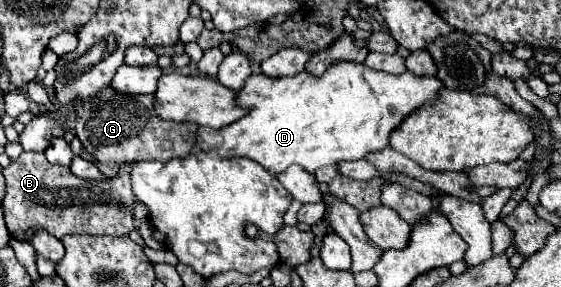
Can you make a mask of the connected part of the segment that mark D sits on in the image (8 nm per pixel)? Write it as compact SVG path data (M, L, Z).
M335 61L321 77L307 71L281 79L271 79L263 73L251 75L245 81L245 87L237 93L237 103L241 103L241 107L251 107L251 111L223 129L201 129L197 135L197 149L211 151L217 145L217 153L221 157L249 157L275 175L283 173L289 165L301 165L313 173L319 167L365 159L369 153L383 151L389 145L389 135L393 129L397 129L415 109L435 101L441 87L443 83L437 77L417 77L411 71L389 75L385 71L373 71L371 67L365 67L365 63L353 61Z

